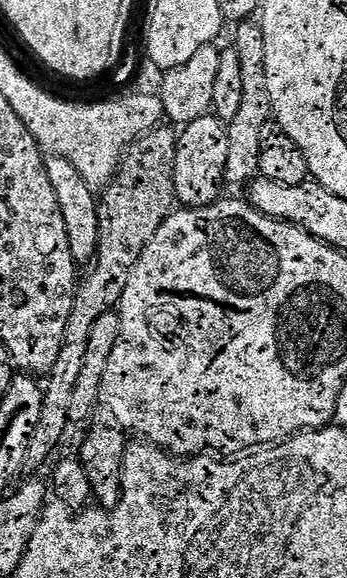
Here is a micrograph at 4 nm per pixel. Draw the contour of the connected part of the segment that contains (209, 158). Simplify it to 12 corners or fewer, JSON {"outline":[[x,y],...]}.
{"outline":[[215,114],[183,125],[174,190],[190,208],[225,183],[228,126]]}

